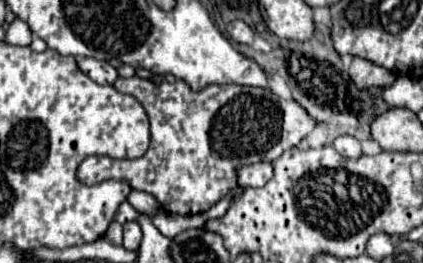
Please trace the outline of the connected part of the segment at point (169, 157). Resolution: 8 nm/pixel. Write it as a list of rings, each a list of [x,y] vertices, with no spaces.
[[[137,76],[117,78],[113,86],[143,104],[151,122],[149,150],[137,160],[111,160],[111,166],[107,156],[89,156],[79,164],[77,178],[87,186],[103,180],[125,180],[135,190],[153,194],[169,214],[207,212],[237,186],[239,166],[273,162],[319,126],[299,102],[281,100],[267,88],[209,84],[195,92],[185,80],[155,84]]]

